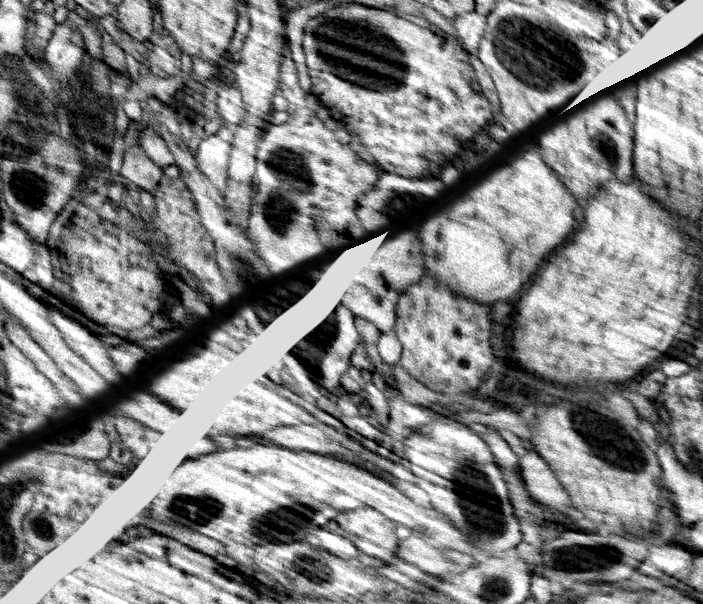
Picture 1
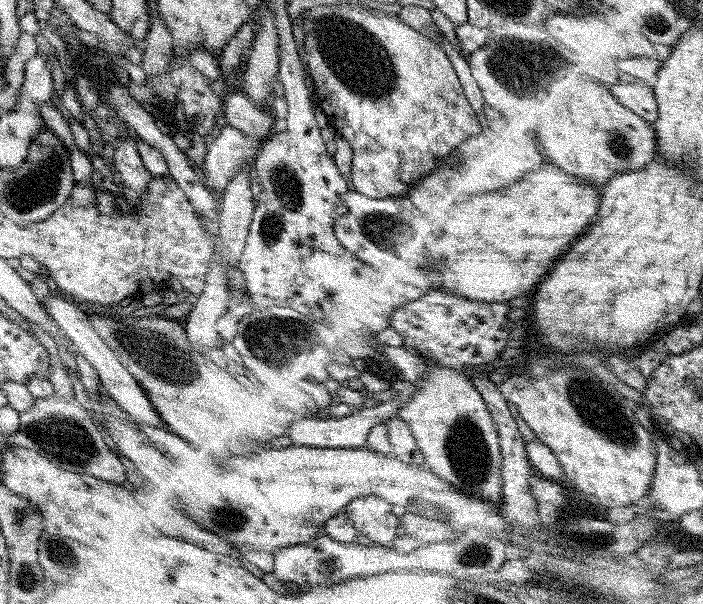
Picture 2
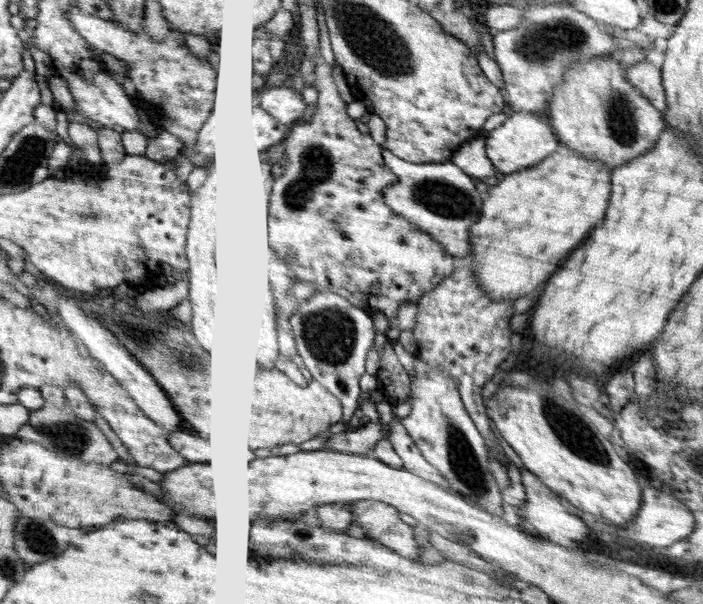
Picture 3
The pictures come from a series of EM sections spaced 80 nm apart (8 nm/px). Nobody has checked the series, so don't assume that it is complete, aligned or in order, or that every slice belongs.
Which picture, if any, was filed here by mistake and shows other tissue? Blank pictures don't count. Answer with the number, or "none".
none

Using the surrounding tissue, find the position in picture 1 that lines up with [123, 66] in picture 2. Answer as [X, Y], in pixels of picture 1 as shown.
[134, 60]

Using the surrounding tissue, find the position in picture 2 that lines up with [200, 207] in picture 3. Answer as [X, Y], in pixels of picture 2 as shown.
[224, 236]

